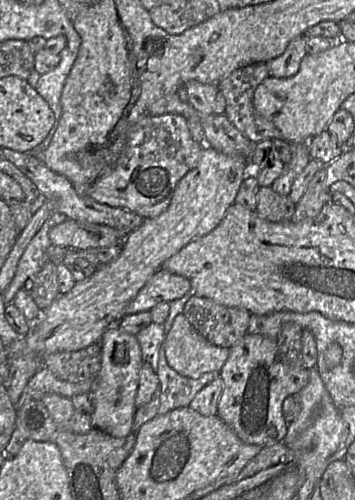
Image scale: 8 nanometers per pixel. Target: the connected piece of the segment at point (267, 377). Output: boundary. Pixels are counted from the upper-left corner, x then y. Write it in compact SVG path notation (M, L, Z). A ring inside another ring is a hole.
M246 333L243 338L230 348L229 357L219 372L224 388L218 401L217 416L223 420L246 444L266 447L283 441L288 432L282 404L286 397L298 394L307 384L310 369L303 364L286 364L278 358L277 338Z

